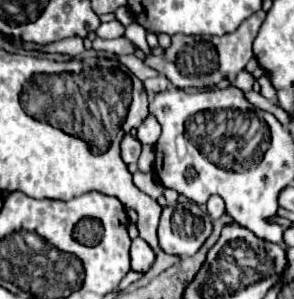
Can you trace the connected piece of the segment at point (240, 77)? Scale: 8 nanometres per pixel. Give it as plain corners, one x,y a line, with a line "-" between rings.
243,70
237,75
234,84
237,88
241,89
243,92
248,92
252,90
252,86
255,83
255,81
256,79
254,79
249,72

